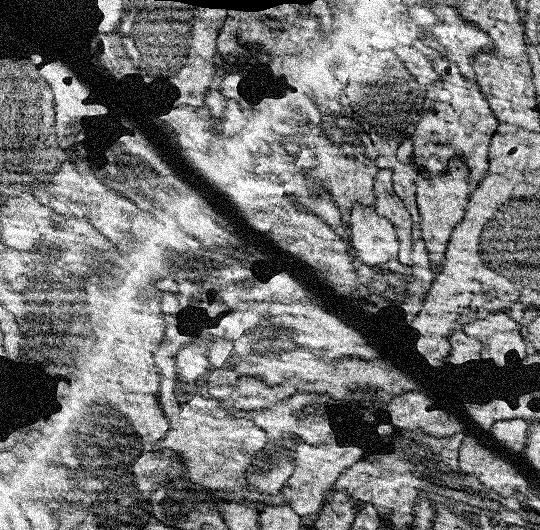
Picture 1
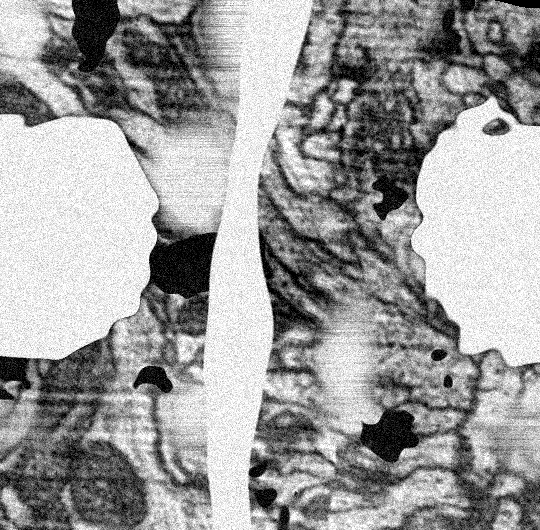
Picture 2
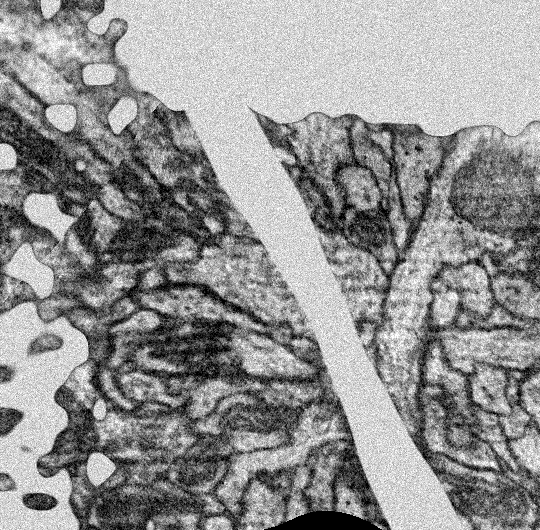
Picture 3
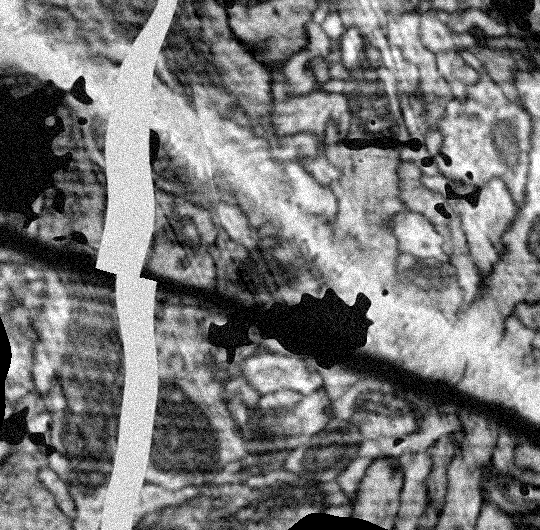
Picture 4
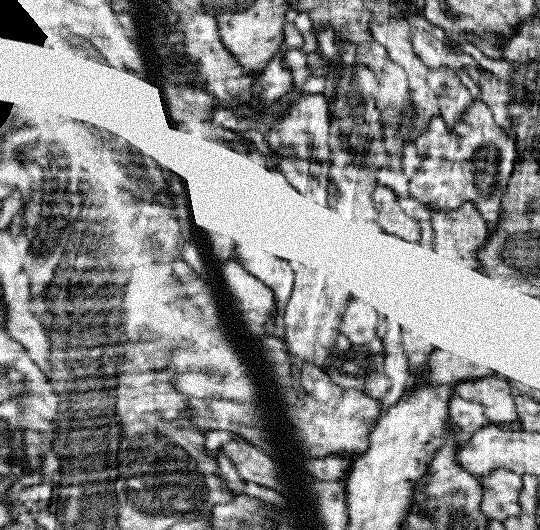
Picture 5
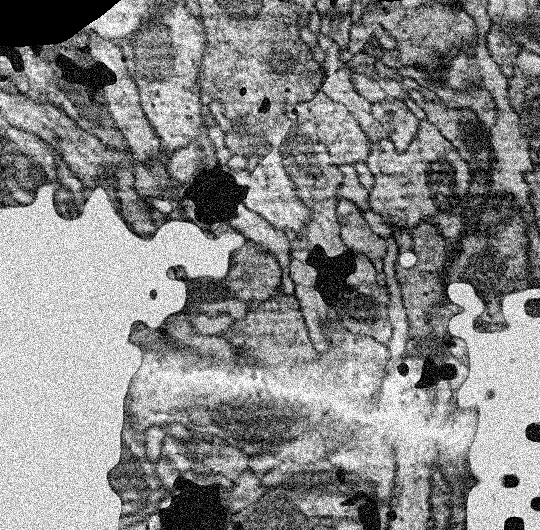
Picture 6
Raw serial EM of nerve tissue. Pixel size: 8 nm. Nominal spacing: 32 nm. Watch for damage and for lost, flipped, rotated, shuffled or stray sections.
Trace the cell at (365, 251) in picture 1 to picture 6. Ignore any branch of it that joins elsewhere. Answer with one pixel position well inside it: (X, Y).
(362, 274)

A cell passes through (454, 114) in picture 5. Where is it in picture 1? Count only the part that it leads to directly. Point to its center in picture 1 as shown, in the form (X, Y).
(421, 68)

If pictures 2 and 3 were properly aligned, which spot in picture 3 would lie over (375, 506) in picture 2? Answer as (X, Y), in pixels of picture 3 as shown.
(278, 445)

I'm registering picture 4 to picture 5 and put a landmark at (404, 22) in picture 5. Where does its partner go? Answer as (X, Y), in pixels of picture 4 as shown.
(417, 19)

